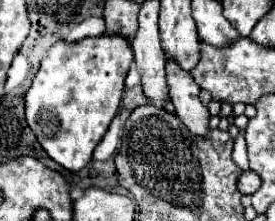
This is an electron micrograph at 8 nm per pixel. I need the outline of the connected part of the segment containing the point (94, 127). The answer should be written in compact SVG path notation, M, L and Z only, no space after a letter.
M118 35L86 37L78 43L58 41L48 49L32 87L24 95L24 105L28 127L50 159L72 173L90 163L92 151L116 117L130 63L132 47Z

